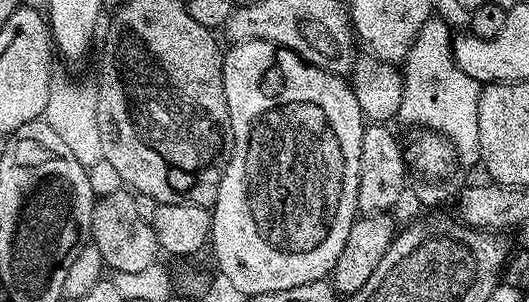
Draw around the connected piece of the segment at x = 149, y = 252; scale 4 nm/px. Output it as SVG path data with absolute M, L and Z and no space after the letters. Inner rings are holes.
M121 190L114 194L106 194L99 197L92 205L92 239L91 243L98 246L105 265L112 272L125 272L126 274L138 274L138 270L146 270L151 264L157 263L161 255L160 243L152 229L152 221L141 218L138 209L134 206L134 195L131 191Z

